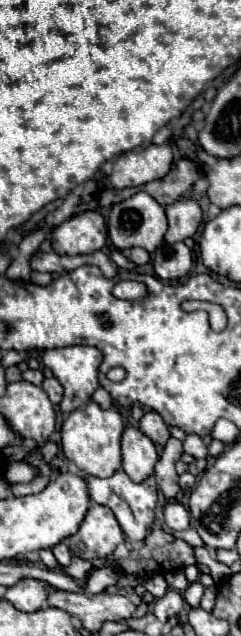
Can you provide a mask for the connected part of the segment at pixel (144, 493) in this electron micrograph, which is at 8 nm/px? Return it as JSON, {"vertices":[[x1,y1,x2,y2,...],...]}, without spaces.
{"vertices":[[119,470,115,472,111,478,95,478,95,476,89,476,85,478,87,482,87,490,89,490,89,498,101,506,107,506,113,510,123,534,127,536,127,540,131,542,143,542,147,532,149,532,149,526,153,524,155,520,155,504,157,504,157,482,155,482,155,476,147,478,143,484,135,484,131,482,131,478]]}

